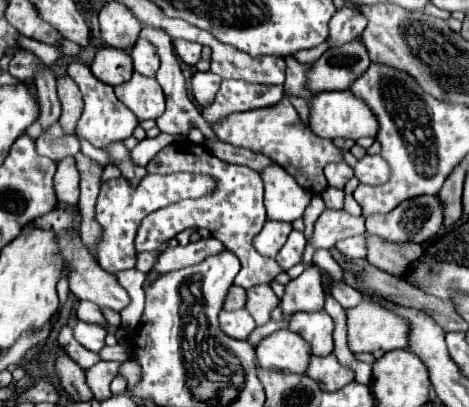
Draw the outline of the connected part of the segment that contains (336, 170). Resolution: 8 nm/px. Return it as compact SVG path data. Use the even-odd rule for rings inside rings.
M342 161L342 163L330 163L330 165L326 165L324 175L326 175L326 181L328 181L330 187L344 189L346 181L354 175L354 171L352 171L352 169Z

